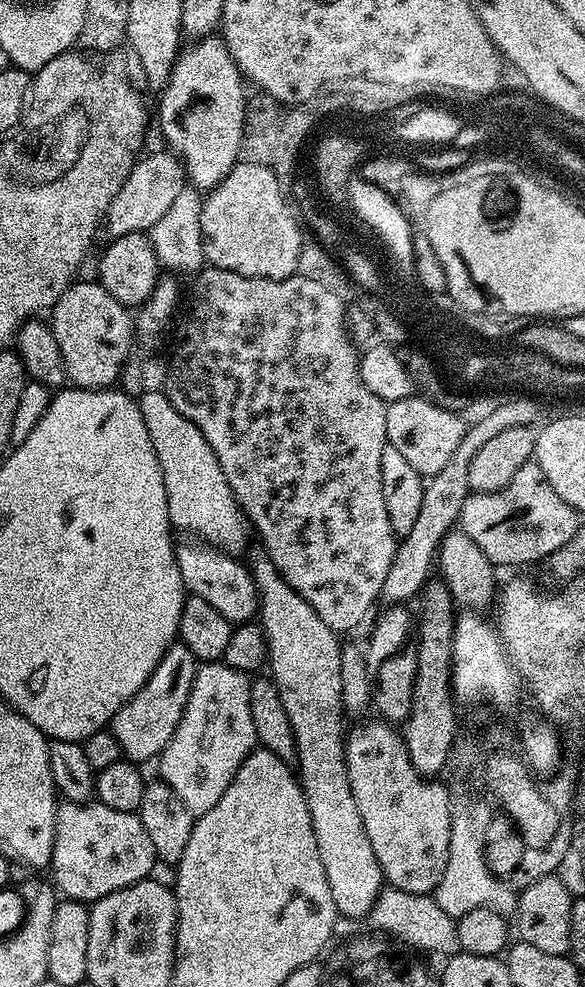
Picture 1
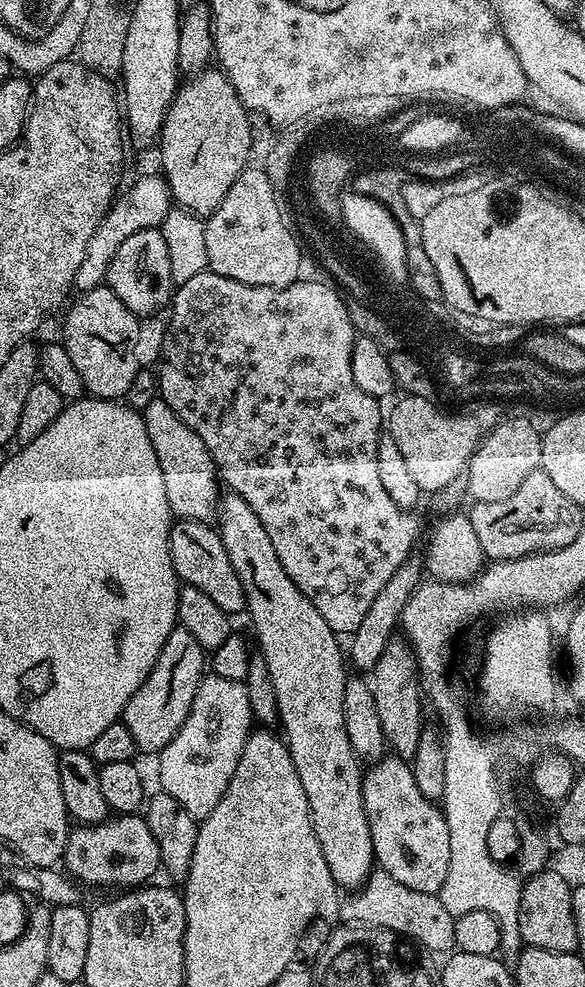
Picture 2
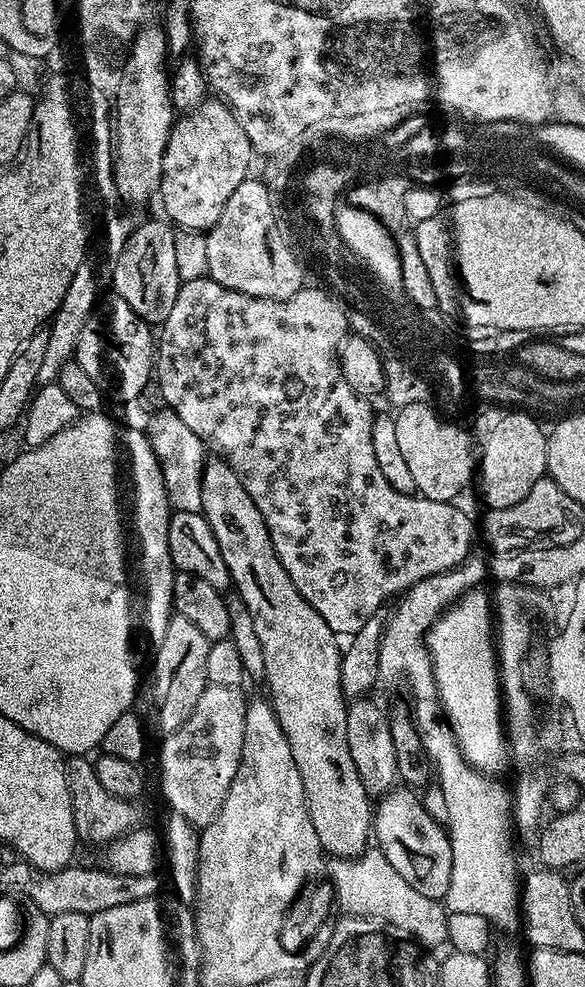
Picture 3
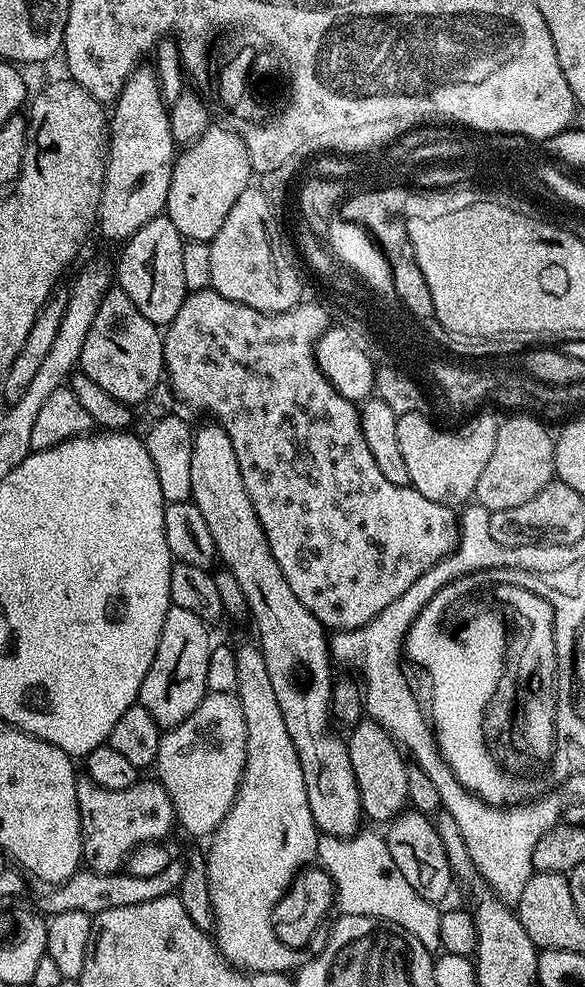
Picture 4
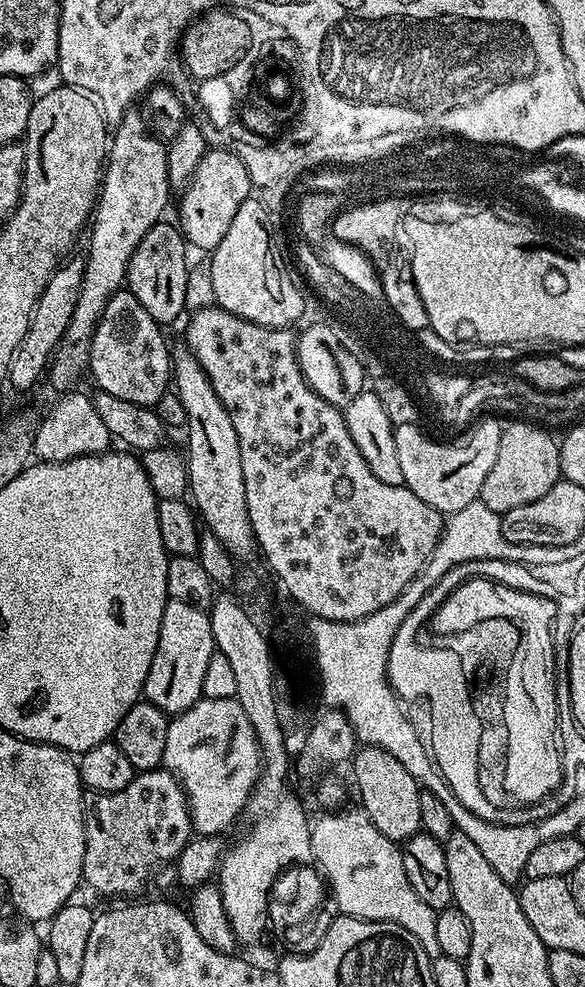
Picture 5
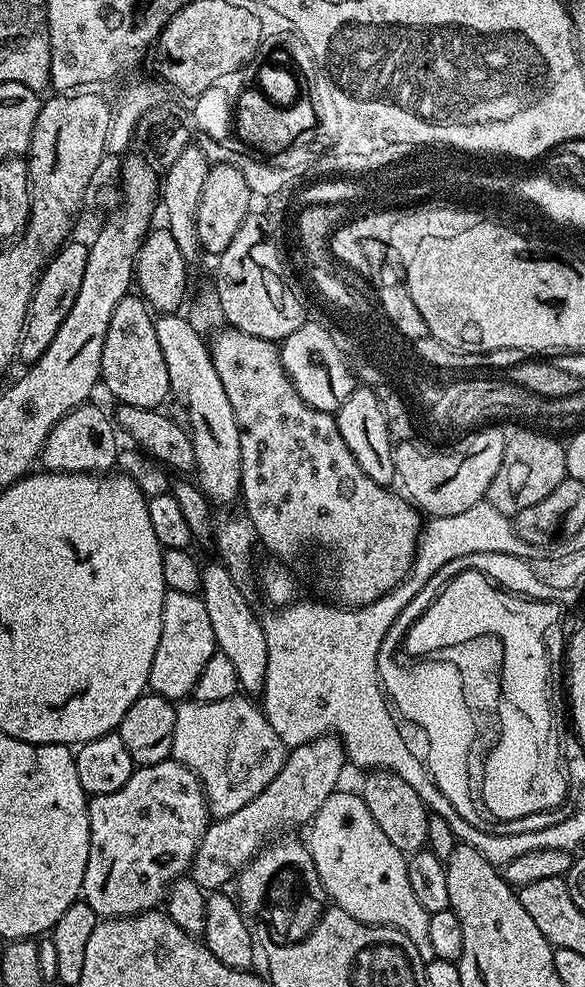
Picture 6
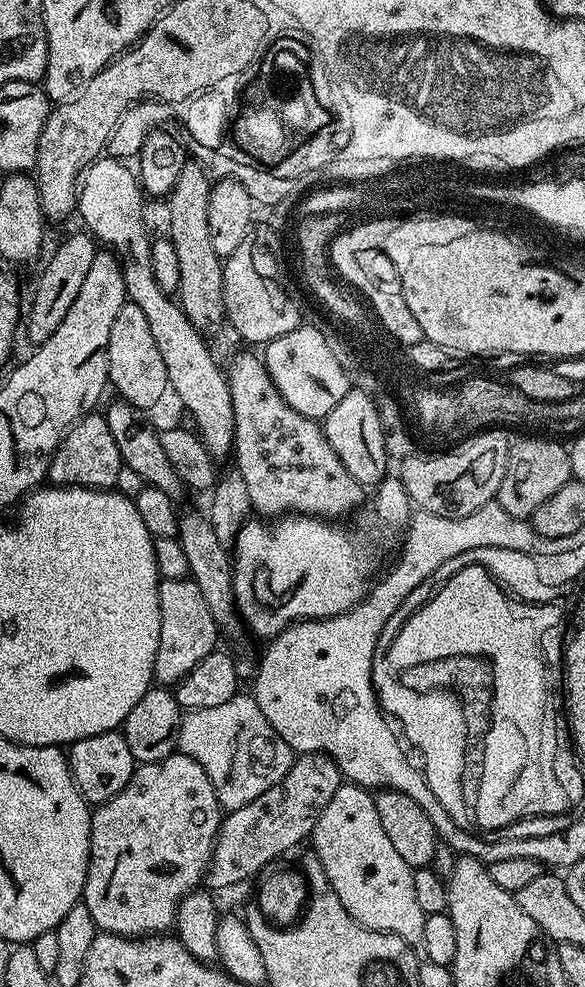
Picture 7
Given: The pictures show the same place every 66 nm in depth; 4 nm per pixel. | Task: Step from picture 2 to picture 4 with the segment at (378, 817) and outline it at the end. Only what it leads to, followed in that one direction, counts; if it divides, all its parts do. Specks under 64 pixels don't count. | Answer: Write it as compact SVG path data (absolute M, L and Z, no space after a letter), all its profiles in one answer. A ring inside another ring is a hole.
M405 810L387 825L386 839L390 858L398 870L402 870L406 882L422 894L422 898L433 902L441 902L448 896L448 891L454 885L454 877L450 870L450 862L446 862L446 849L442 847L442 838L438 838L435 823L429 817L415 810Z

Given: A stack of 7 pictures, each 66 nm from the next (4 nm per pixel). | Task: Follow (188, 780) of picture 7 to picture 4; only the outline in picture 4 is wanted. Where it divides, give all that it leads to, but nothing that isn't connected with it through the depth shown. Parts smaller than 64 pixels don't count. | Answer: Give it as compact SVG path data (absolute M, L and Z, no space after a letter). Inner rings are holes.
M84 774L77 779L76 789L83 863L94 872L119 873L136 849L163 841L163 836L176 824L176 811L170 802L170 794L166 794L155 778L137 779L136 784L126 790L106 790Z

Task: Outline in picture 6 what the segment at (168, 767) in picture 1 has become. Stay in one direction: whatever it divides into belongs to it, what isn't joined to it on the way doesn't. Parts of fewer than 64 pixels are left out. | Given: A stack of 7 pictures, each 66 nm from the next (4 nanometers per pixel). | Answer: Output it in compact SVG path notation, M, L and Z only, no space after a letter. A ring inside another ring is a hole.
M244 694L231 696L222 702L200 702L192 698L181 703L176 710L171 759L189 768L200 779L200 784L204 787L204 797L208 799L209 813L216 818L235 814L237 810L242 810L242 806L258 798L258 794L262 794L262 790L270 786L270 782L284 765L286 749L282 738L274 734L274 726L270 726L265 718L263 707L252 700L255 699Z

